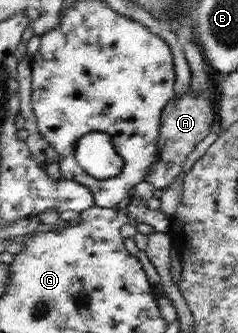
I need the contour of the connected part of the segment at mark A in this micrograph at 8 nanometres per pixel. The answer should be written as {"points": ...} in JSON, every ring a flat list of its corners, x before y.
{"points":[[188,92,182,98,173,98,168,102,161,118,158,160,147,173,146,182,152,184,154,188,163,189,176,178,188,154,209,136,211,127,216,125,216,116,212,114,212,110,212,95,196,99]]}

